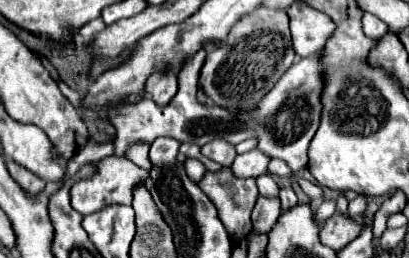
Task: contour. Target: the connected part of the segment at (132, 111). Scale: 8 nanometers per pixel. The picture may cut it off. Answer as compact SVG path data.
M207 49L197 51L187 57L183 67L177 73L177 95L165 105L157 107L151 99L143 99L137 105L117 105L109 109L109 121L117 131L115 153L123 155L125 149L135 143L153 143L155 137L173 137L181 143L205 145L213 139L225 139L227 143L239 143L249 137L257 139L257 149L265 151L271 159L283 159L293 173L301 173L307 167L307 147L319 127L321 115L321 75L323 63L319 55L311 55L309 59L301 59L297 65L291 65L289 71L273 85L273 89L249 111L241 111L231 115L229 109L219 105L203 105L196 98L200 70L205 62Z

